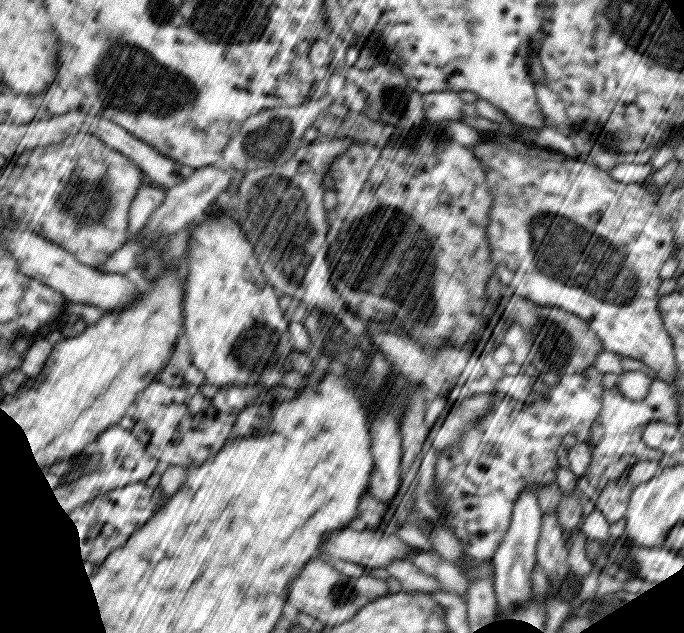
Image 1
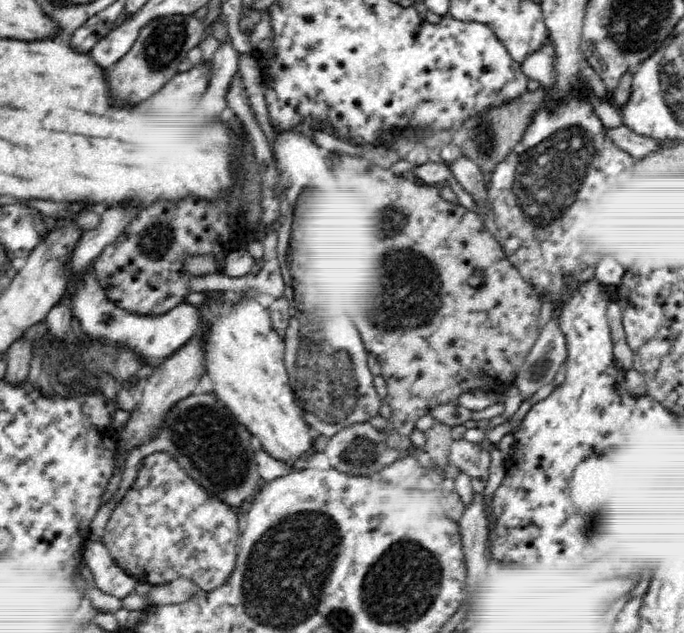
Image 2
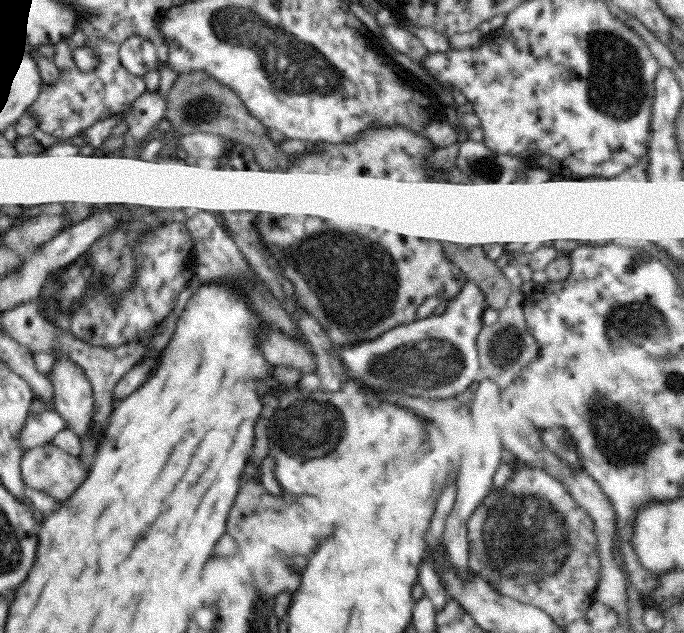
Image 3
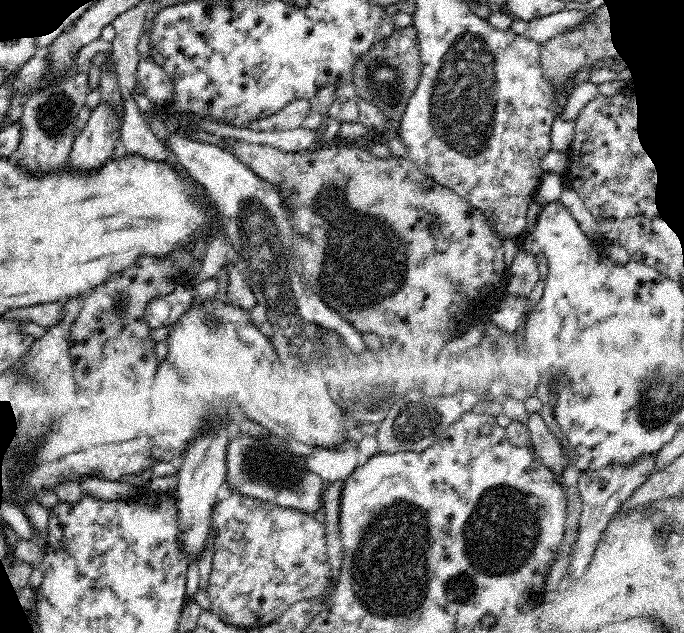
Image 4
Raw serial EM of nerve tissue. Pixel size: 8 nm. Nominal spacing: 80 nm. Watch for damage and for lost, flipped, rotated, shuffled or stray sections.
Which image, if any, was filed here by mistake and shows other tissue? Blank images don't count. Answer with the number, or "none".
none

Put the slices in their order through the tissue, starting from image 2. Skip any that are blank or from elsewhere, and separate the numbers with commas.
2, 4, 1, 3

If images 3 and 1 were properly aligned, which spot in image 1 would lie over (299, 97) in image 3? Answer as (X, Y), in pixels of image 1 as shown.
(529, 251)

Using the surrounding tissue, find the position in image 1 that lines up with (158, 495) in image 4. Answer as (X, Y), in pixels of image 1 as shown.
(67, 317)

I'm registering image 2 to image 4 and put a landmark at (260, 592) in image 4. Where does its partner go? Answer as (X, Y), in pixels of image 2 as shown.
(154, 553)

